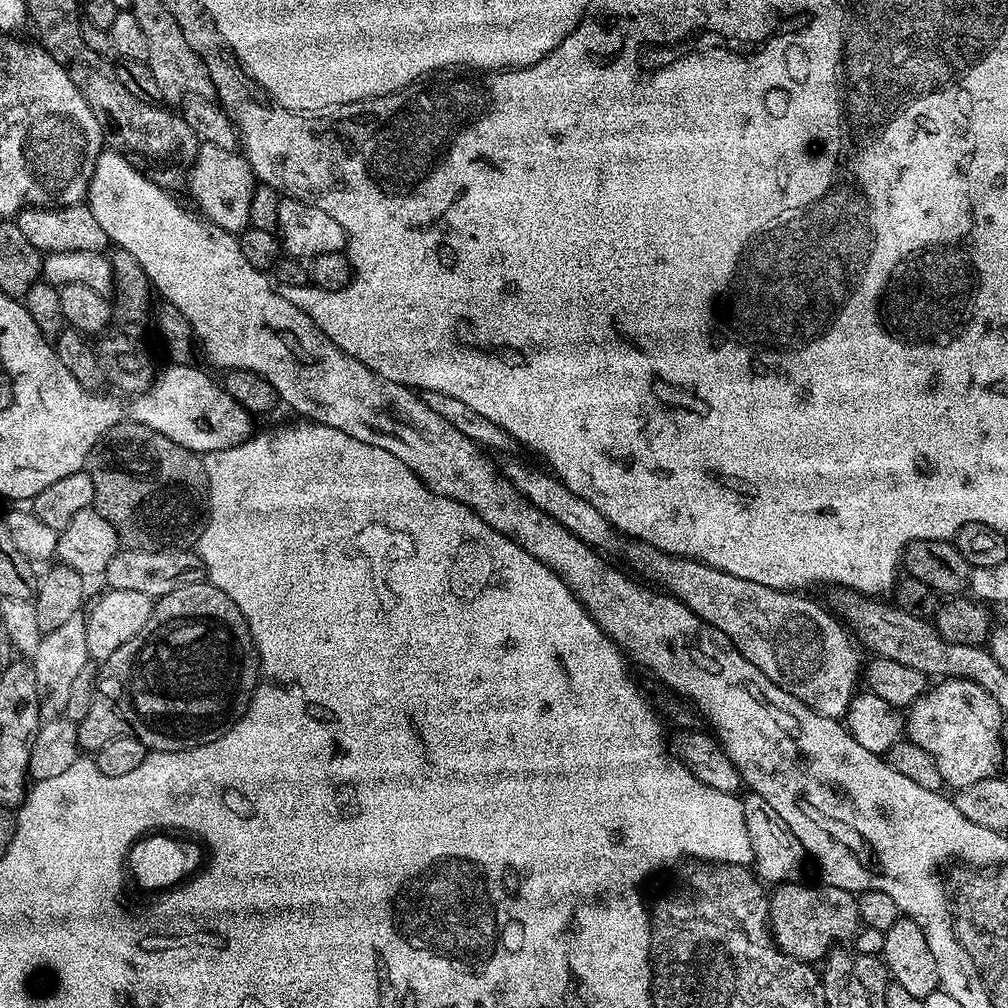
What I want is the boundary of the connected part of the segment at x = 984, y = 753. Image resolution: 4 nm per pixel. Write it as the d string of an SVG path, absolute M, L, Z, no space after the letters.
M944 678L933 684L936 685L921 692L907 709L907 739L933 756L949 789L965 788L970 782L997 775L1002 768L1000 735L1006 722L998 702L972 680Z

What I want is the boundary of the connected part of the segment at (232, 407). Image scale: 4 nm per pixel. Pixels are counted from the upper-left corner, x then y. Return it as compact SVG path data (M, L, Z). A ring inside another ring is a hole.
M172 362L160 377L155 377L151 387L136 400L135 423L141 424L143 420L148 420L152 428L160 428L168 432L168 436L176 436L176 440L180 440L180 444L185 444L187 448L201 448L206 453L233 448L235 444L249 439L254 432L253 413L237 401L231 391L225 390L217 382L216 385L202 369L191 368L190 365L188 362Z

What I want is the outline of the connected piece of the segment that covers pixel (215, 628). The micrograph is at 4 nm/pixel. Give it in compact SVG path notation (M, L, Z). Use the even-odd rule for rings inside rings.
M207 582L181 586L171 591L170 594L161 596L153 603L150 622L146 622L146 626L142 626L134 644L133 642L122 642L122 646L118 646L118 650L114 650L114 654L110 654L110 658L106 658L99 665L96 674L94 702L90 702L90 714L86 714L86 718L82 718L78 722L77 742L79 747L88 754L97 753L104 743L123 736L135 736L139 740L145 739L150 744L156 744L153 752L164 751L166 748L179 748L180 745L193 747L196 744L205 744L211 740L216 740L243 716L248 709L248 703L252 701L252 692L256 689L256 681L259 679L260 657L256 654L256 644L252 640L242 610L234 604L225 592L218 590L214 585Z

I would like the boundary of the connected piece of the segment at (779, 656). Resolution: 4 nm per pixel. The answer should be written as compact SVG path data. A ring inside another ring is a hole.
M651 546L643 550L645 562L652 564L657 578L665 584L661 585L677 600L683 600L684 605L703 618L707 624L714 625L719 632L724 632L729 636L736 645L736 649L747 660L754 662L754 666L758 666L758 670L762 670L762 674L766 674L770 682L782 686L782 690L794 694L794 698L798 698L807 708L818 714L840 718L847 713L848 704L858 692L856 680L858 684L858 669L861 664L859 658L856 657L857 645L849 629L839 619L836 621L822 605L807 600L804 597L807 595L799 591L762 586L758 582L750 582L746 578L726 574L714 566L701 563L700 560L686 560L682 556L670 556L656 551Z

